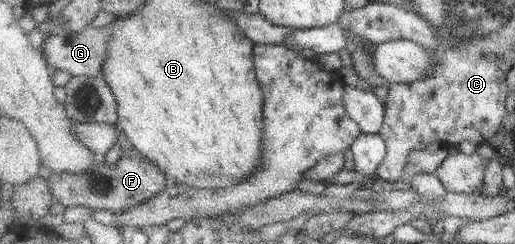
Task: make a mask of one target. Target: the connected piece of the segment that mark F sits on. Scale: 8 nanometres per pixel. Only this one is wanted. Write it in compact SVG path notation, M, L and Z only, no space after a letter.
M138 152L122 154L116 165L110 166L103 156L94 158L94 169L84 173L60 173L51 170L47 179L54 200L66 206L87 207L90 210L109 210L114 214L138 207L152 196L163 192L170 178L155 163Z

